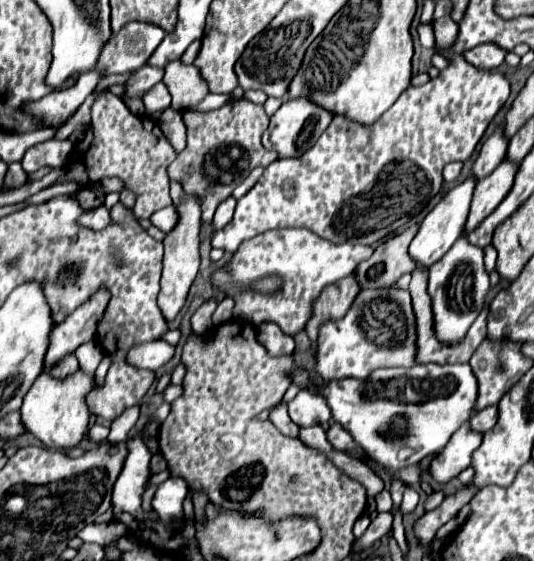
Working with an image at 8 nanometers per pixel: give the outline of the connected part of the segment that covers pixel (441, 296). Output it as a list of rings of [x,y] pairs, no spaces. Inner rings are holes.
[[[466,237],[458,239],[454,247],[434,265],[428,267],[430,271],[430,283],[428,293],[432,297],[432,309],[436,319],[436,337],[444,343],[458,343],[462,335],[466,335],[470,323],[478,317],[478,311],[482,309],[486,291],[490,289],[488,273],[484,269],[484,251],[472,243],[468,243]]]

